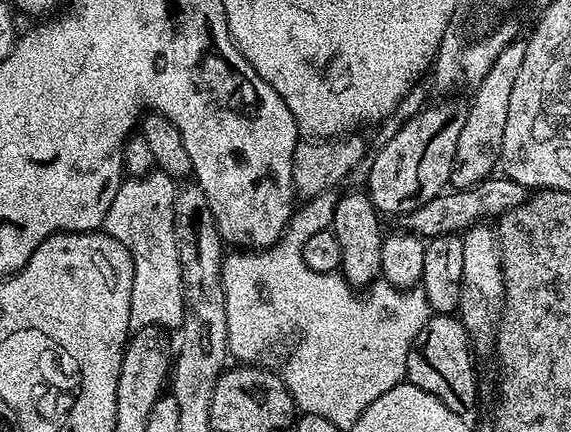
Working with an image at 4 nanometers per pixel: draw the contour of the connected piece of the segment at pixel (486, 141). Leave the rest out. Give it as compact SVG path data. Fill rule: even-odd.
M517 41L506 45L502 53L490 65L486 77L471 92L472 99L467 100L468 112L466 113L466 125L462 125L462 134L458 137L458 149L456 160L452 166L450 180L453 188L472 187L489 178L492 171L497 170L501 162L500 146L502 137L506 133L506 117L510 113L510 93L514 89L514 81L518 78L518 72L522 69L522 60L526 57L526 42Z

